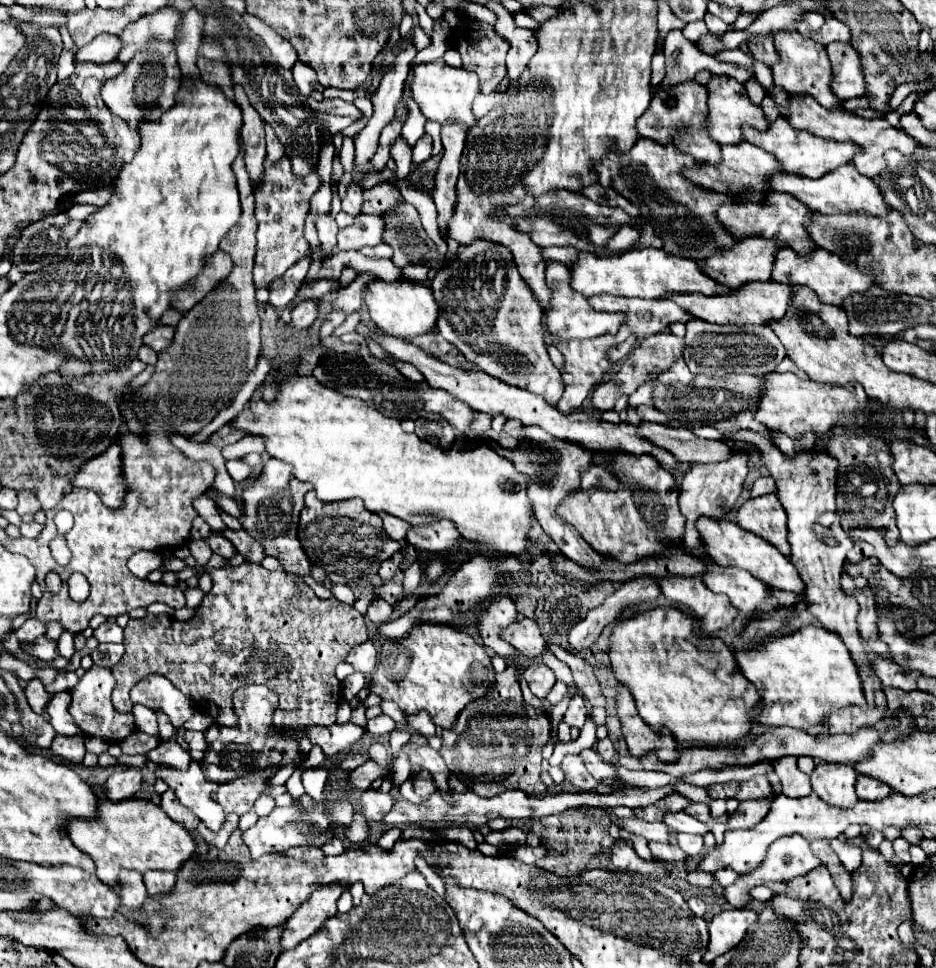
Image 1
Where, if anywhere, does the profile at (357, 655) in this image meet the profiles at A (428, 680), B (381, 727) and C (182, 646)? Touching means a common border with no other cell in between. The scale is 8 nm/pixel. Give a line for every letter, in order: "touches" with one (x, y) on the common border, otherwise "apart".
A: touches (376, 663)
B: apart
C: touches (355, 645)

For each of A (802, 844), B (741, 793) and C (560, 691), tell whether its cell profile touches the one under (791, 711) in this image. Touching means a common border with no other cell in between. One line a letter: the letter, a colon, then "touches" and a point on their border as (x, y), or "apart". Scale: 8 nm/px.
A: apart
B: apart
C: apart

